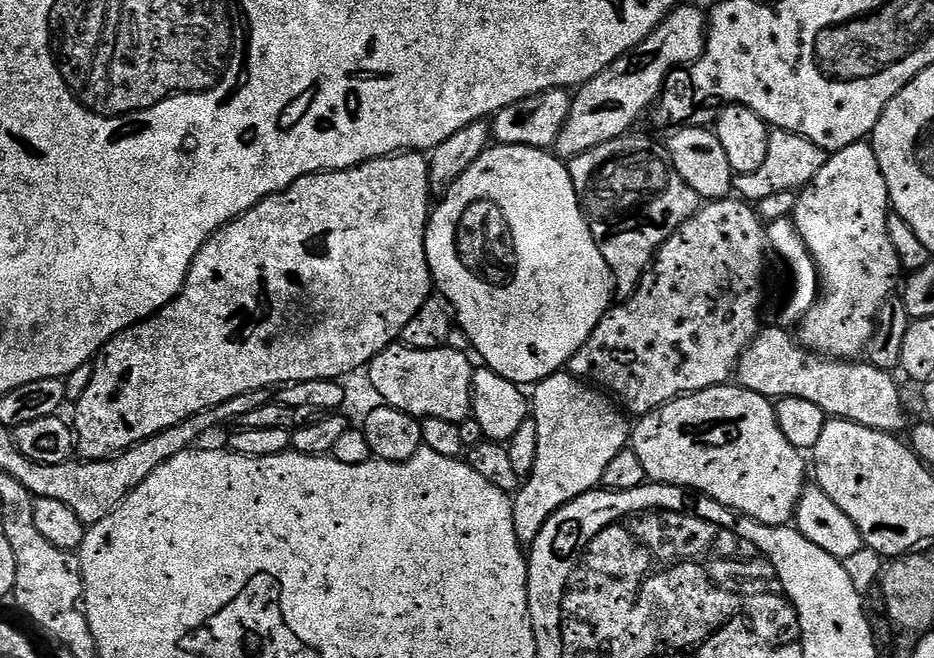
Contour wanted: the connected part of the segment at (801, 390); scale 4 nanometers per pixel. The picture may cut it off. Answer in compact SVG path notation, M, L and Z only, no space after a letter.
M775 327L761 330L742 354L735 374L739 387L769 398L806 398L806 402L814 402L825 417L900 434L904 428L904 400L893 373L883 372L867 362L820 356L804 347L793 333L791 336L788 333L791 331Z

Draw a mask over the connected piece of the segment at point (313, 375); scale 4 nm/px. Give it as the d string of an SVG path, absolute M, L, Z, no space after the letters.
M406 152L367 160L356 168L347 168L341 172L315 172L298 178L290 187L260 200L249 212L243 212L224 225L205 242L202 250L198 250L188 271L184 289L161 312L119 332L108 345L100 349L92 364L90 386L86 386L86 394L82 394L82 398L74 404L75 451L86 460L106 460L162 430L170 430L170 426L178 426L178 422L186 422L186 418L202 410L230 402L230 398L238 398L238 394L263 392L272 390L272 387L275 389L277 386L311 380L343 381L344 376L351 377L358 369L367 368L377 354L400 340L402 330L406 330L406 322L410 322L410 318L414 318L414 314L418 314L429 296L433 295L432 271L424 245L430 219L428 200L432 199L427 159L419 152Z

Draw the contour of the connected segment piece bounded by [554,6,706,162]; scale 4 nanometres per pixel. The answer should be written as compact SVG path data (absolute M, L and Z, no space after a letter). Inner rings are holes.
M677 6L669 12L666 19L638 46L634 46L626 54L622 54L602 74L581 84L575 95L572 96L570 114L566 118L566 126L562 126L562 134L558 134L554 145L555 155L561 160L570 162L576 156L586 154L586 150L594 150L594 146L602 146L614 138L631 133L632 123L647 110L655 105L665 91L664 83L668 75L675 68L690 66L704 52L704 38L706 35L706 16L696 8Z

